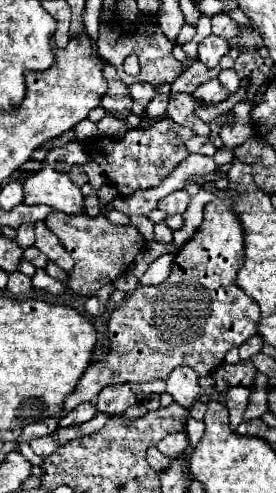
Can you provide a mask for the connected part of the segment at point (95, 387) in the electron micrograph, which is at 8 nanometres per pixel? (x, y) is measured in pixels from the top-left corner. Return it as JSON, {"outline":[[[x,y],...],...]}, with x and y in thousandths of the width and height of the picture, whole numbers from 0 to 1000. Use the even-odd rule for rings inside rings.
{"outline":[[[783,400],[739,420],[739,448],[725,465],[703,473],[703,481],[638,513],[616,562],[558,582],[493,582],[478,594],[457,598],[442,619],[428,619],[391,651],[391,688],[399,688],[399,724],[377,724],[355,736],[326,736],[319,753],[290,765],[290,777],[275,781],[275,793],[246,801],[246,813],[232,813],[232,838],[203,842],[203,850],[159,850],[159,858],[123,858],[80,870],[80,882],[65,899],[109,895],[130,886],[181,882],[210,870],[210,854],[261,834],[283,817],[326,813],[341,801],[362,797],[384,781],[420,777],[529,777],[558,769],[609,769],[623,748],[652,740],[696,744],[725,765],[768,757],[783,744],[804,740],[812,720],[841,704],[870,704],[899,684],[928,680],[942,627],[935,619],[870,586],[855,582],[855,550],[884,533],[884,473],[877,456],[855,444],[855,432],[833,420],[812,420],[812,404]]]}

